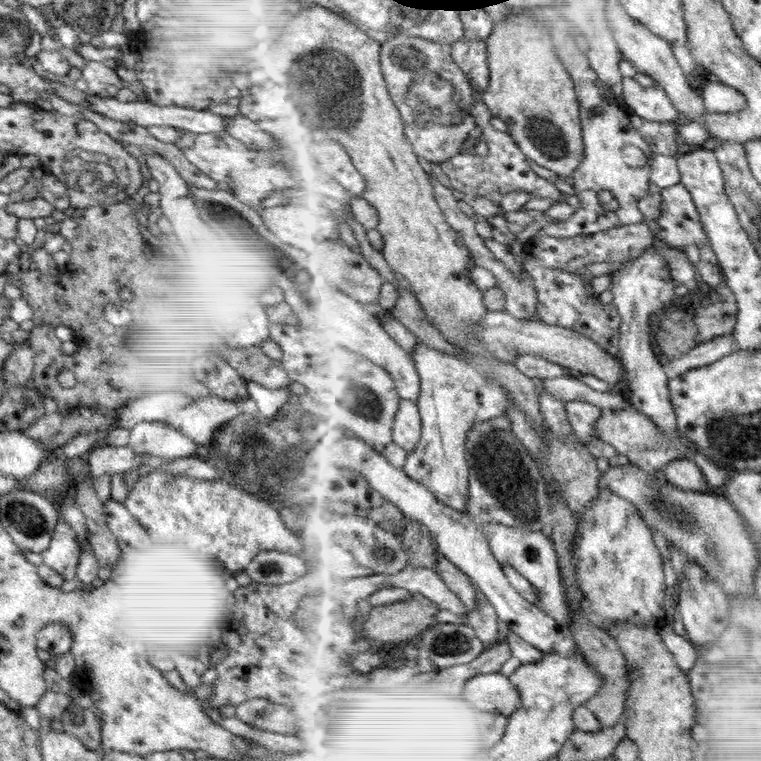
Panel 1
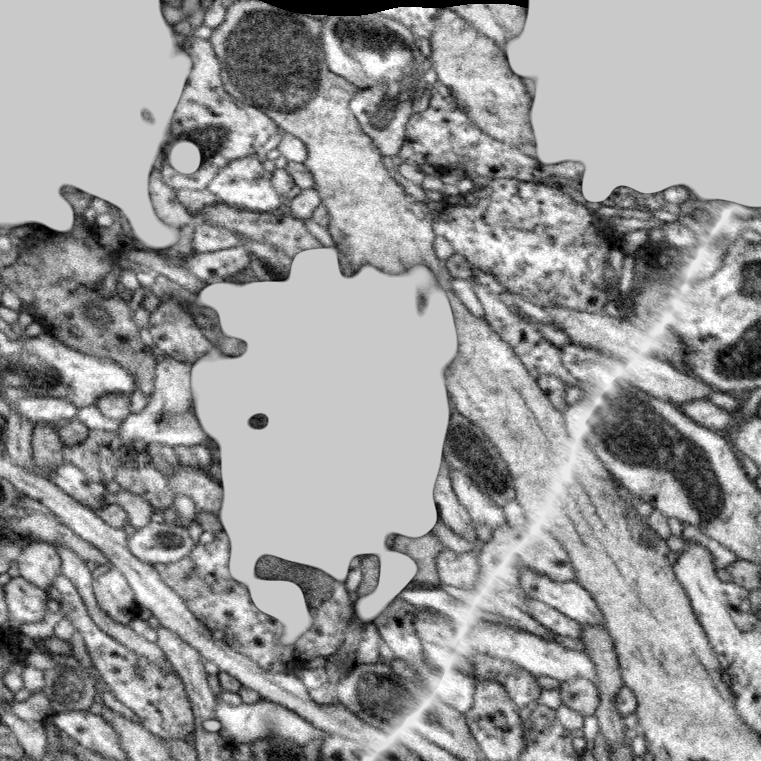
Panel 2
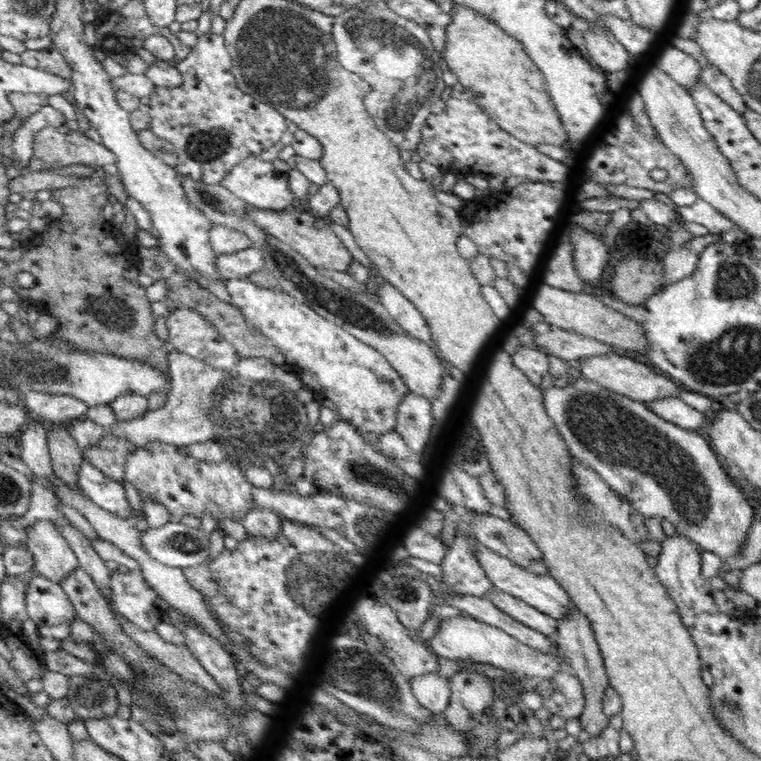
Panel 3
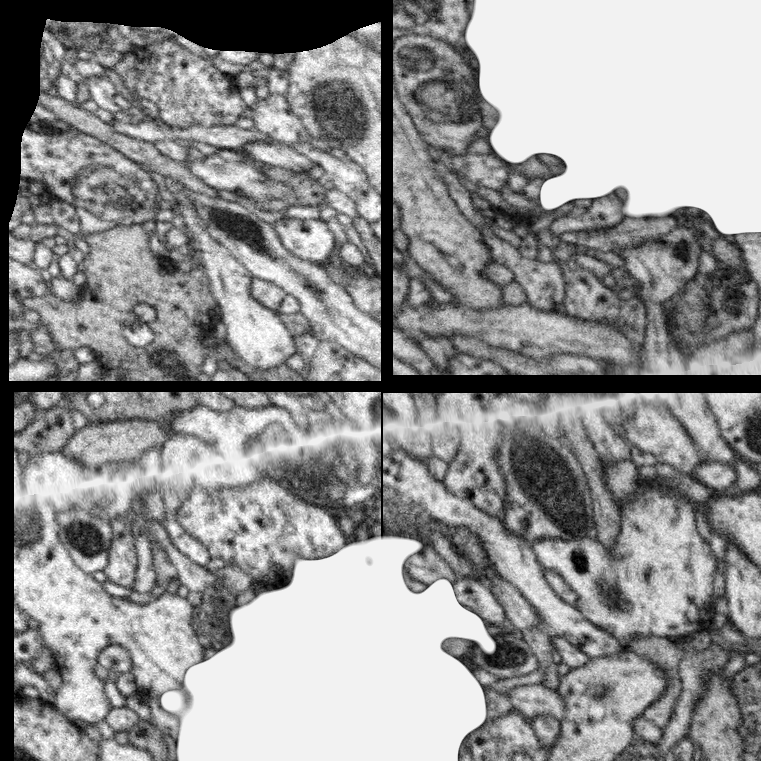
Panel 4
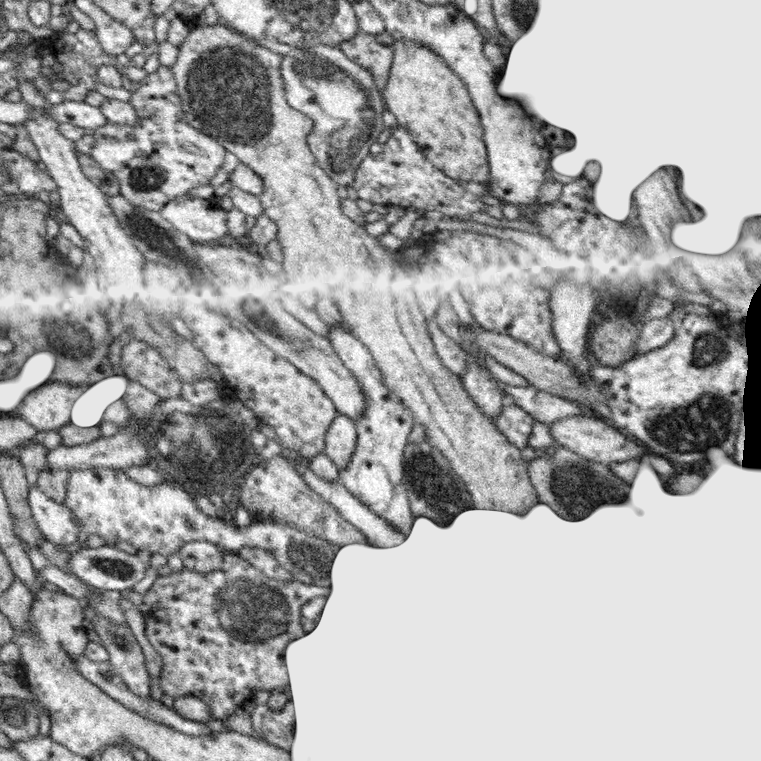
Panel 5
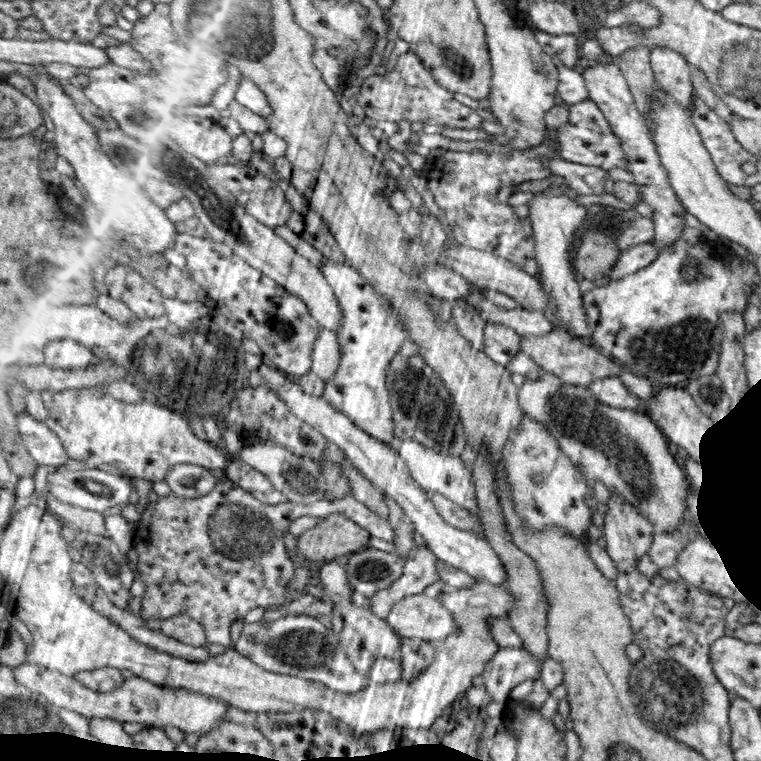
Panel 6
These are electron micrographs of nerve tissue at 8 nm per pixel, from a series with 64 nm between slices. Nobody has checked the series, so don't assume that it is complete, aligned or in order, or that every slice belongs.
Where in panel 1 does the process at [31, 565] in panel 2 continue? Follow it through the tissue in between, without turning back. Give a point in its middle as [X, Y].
[63, 555]

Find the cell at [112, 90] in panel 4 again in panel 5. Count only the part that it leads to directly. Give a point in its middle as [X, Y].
[4, 86]

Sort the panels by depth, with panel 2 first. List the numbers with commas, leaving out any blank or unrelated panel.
2, 3, 5, 6, 1, 4

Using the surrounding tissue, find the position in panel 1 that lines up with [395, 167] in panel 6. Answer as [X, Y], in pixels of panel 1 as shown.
[486, 244]

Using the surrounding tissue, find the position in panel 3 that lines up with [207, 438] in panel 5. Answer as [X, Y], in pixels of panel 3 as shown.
[261, 409]

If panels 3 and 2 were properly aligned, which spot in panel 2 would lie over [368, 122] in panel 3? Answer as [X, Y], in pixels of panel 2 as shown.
[351, 124]

